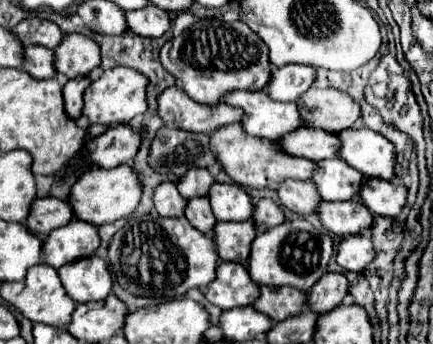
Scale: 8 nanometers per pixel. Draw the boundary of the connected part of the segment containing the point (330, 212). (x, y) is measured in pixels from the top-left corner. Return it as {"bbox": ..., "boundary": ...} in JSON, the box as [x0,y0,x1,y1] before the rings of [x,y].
{"bbox":[317,200,373,238],"boundary":[[[359,200],[319,202],[317,216],[325,230],[341,238],[369,228],[369,222],[373,220],[373,214]]]}

